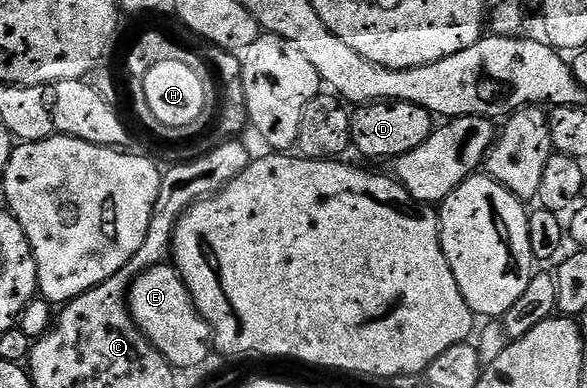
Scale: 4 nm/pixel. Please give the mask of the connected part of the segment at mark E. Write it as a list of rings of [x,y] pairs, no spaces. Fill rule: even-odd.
[[[170,263],[145,270],[131,283],[127,308],[141,334],[170,362],[172,368],[184,370],[209,360],[209,354],[213,352],[213,333],[195,311],[187,285]]]

